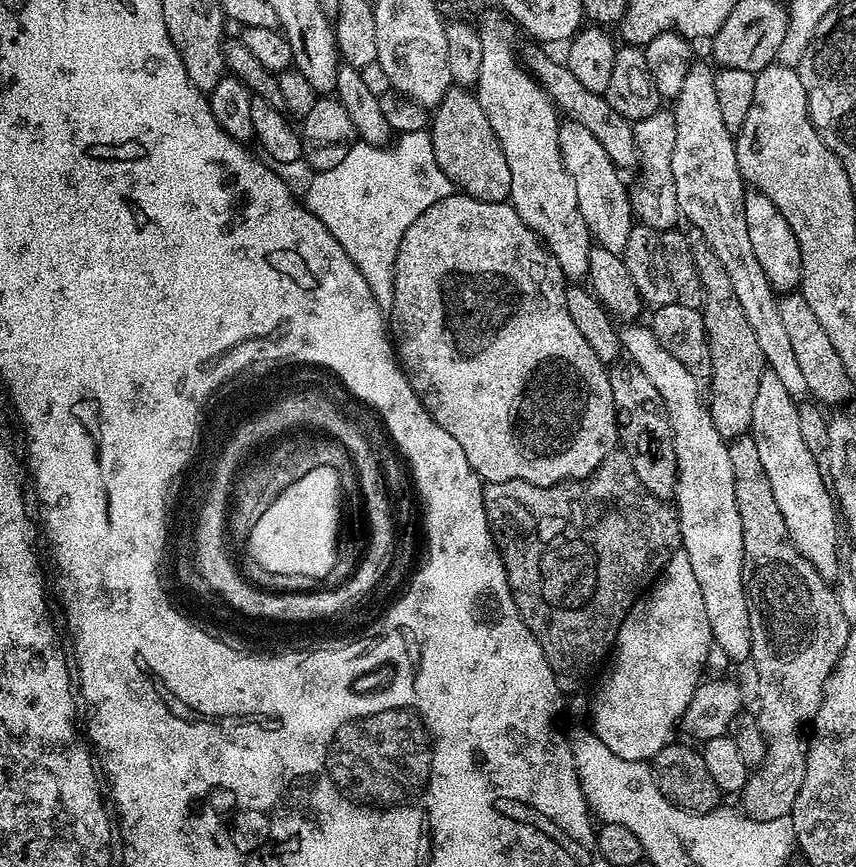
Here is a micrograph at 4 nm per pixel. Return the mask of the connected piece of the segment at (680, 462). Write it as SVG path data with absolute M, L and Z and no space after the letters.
M628 322L620 328L620 346L625 353L630 355L631 363L640 367L646 373L646 378L650 378L650 382L654 382L658 394L662 398L662 402L666 406L666 414L670 422L670 430L674 438L674 454L676 455L676 486L674 489L674 507L676 515L680 517L680 543L682 551L690 558L690 566L694 570L694 574L698 577L698 586L702 586L702 602L706 605L706 618L710 618L710 630L712 638L717 649L721 648L726 655L732 660L747 661L752 654L752 639L750 638L750 614L748 613L748 590L744 587L744 531L742 530L742 517L738 515L738 498L734 498L734 466L730 466L730 454L728 453L728 444L725 437L718 434L718 430L714 426L712 416L708 413L708 405L705 397L700 397L701 381L697 380L694 374L690 374L690 370L686 370L686 366L682 366L682 362L678 362L678 358L674 358L674 354L670 354L670 350L666 350L666 346L662 346L662 342L658 342L658 338L652 333L651 327L640 325L640 322Z

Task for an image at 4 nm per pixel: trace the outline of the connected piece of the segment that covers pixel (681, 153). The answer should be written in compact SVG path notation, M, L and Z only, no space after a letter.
M693 63L686 74L686 82L682 82L682 88L674 97L676 108L671 109L672 117L676 123L676 137L674 138L674 154L672 155L672 177L676 187L676 197L680 207L680 215L686 221L692 223L691 227L706 238L706 242L718 254L722 261L722 267L726 269L726 275L730 277L730 283L734 286L734 294L746 313L746 322L754 329L754 335L758 346L764 355L764 363L767 371L778 374L778 378L789 390L792 396L803 397L808 392L806 377L798 366L794 350L790 347L790 337L782 322L782 313L778 310L780 305L778 294L766 282L766 274L762 274L762 266L754 254L754 246L750 246L750 234L746 231L746 210L744 209L744 194L746 185L740 177L738 162L736 161L736 141L726 130L722 122L722 113L718 107L718 98L714 94L714 72L706 65Z

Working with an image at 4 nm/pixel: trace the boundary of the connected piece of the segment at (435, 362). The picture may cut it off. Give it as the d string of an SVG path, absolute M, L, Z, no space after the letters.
M453 194L434 202L406 230L402 246L398 246L398 258L394 266L394 294L390 316L396 319L394 332L394 352L400 361L400 367L407 376L416 397L446 434L457 440L458 446L466 454L466 462L474 466L481 481L494 482L530 482L534 486L554 486L569 480L584 480L596 467L611 456L618 444L618 425L616 423L616 403L614 390L610 390L610 378L605 361L590 350L586 338L574 326L570 310L566 310L566 281L558 262L548 251L548 245L537 236L522 218L513 210L511 203L482 202L463 194Z

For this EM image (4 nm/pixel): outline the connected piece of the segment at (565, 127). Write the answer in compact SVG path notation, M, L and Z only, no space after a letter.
M571 122L561 123L558 130L558 146L562 162L574 178L574 190L578 190L578 210L582 210L582 218L586 218L588 232L599 247L611 252L623 253L626 238L630 238L630 230L634 223L632 204L628 200L629 185L624 184L621 169L610 162L610 154L602 150L598 138L586 130L586 126Z

